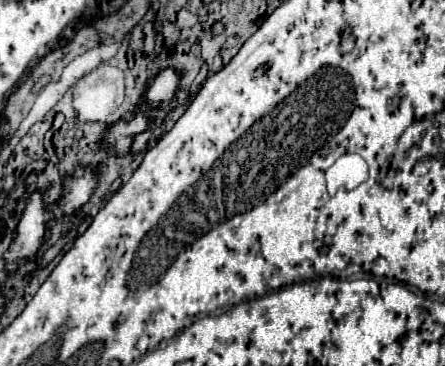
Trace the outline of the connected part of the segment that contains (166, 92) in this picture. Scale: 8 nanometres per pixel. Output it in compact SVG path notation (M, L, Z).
M165 69L161 71L149 85L147 89L147 95L143 99L143 105L151 105L151 107L157 107L161 101L169 101L177 89L177 83L179 83L179 75L177 71L171 71L171 69Z

